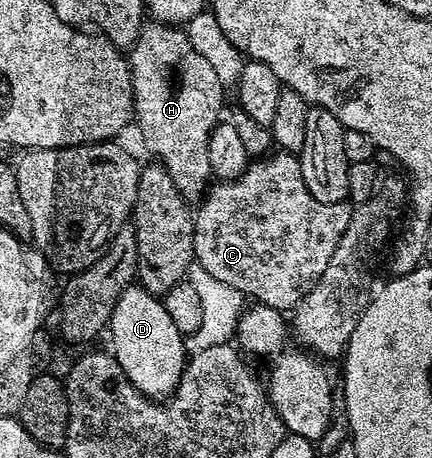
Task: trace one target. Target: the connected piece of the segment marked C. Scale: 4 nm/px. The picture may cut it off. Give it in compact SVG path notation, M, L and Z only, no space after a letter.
M280 150L254 159L239 178L214 183L199 207L201 209L196 209L193 218L196 267L207 270L211 278L239 290L250 301L278 310L296 308L297 303L316 286L353 216L353 208L348 203L324 204L311 198L301 177L300 159L292 152Z

